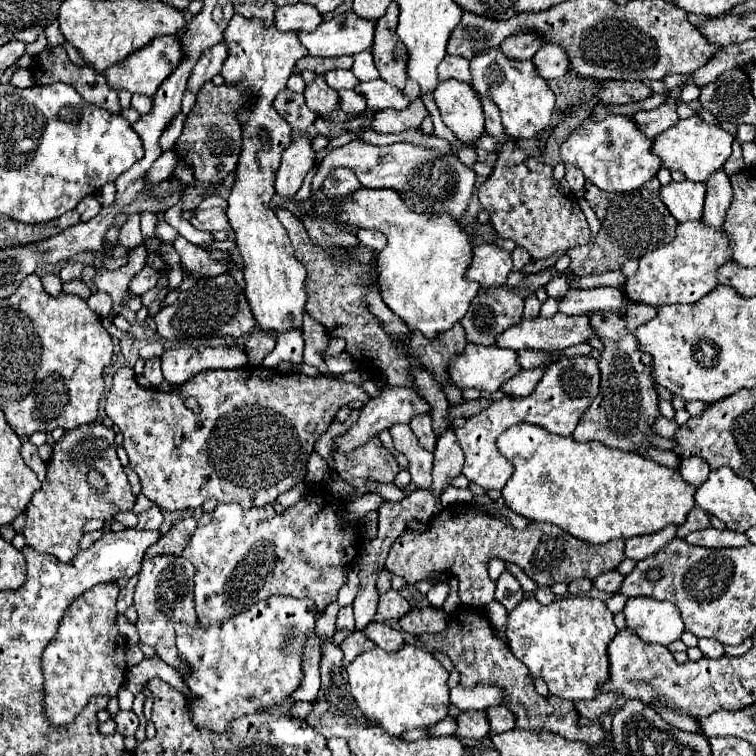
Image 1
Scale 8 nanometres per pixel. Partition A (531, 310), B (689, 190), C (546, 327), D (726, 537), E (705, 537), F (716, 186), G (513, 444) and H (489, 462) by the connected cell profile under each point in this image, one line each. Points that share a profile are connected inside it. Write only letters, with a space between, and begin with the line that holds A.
A
B
C
D E
F
G
H

